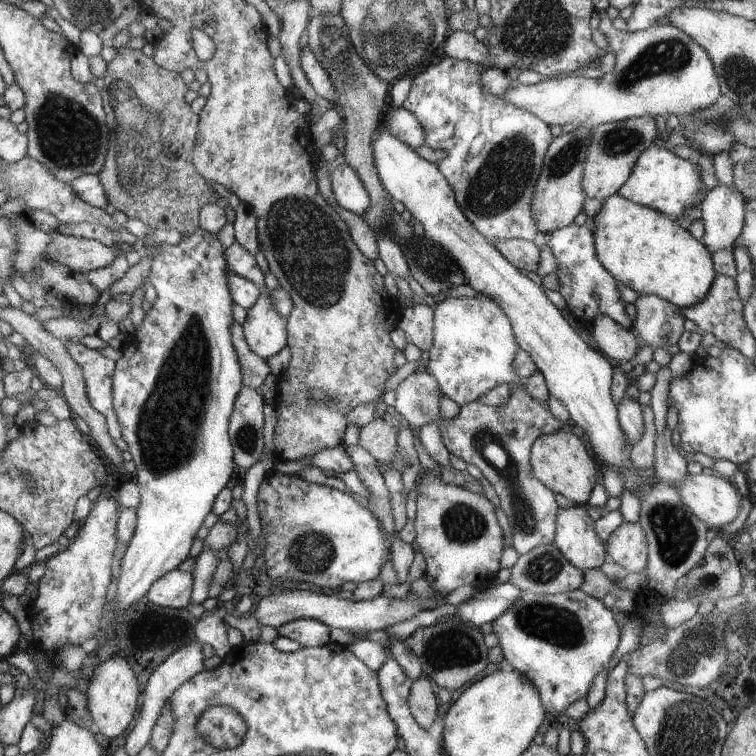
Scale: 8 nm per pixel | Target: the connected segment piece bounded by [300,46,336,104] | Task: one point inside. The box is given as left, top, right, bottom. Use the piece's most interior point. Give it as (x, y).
(316, 75)

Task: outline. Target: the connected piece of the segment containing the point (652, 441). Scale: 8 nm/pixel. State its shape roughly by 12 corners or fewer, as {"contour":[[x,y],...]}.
{"contour":[[642,406],[644,434],[631,446],[633,463],[651,469],[656,450],[655,414]]}

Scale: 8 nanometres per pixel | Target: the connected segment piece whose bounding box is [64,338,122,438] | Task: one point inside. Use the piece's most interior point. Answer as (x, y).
(98, 371)

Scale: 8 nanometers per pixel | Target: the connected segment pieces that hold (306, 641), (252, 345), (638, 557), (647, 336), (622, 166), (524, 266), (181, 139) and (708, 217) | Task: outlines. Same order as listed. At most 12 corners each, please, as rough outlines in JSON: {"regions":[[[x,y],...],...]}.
{"regions":[[[312,619],[283,624],[278,634],[302,647],[330,642],[330,627]],[[266,287],[247,310],[248,348],[268,360],[289,343]],[[639,522],[606,540],[609,557],[628,573],[646,570],[649,539]],[[638,295],[631,331],[643,345],[677,344],[685,318],[656,295]],[[653,116],[601,124],[586,154],[586,198],[625,186],[657,142]],[[524,239],[492,242],[517,268],[536,276],[540,246]],[[116,49],[100,82],[108,203],[196,232],[218,192],[193,163],[180,74]],[[718,184],[698,207],[706,248],[733,252],[745,198]]]}

